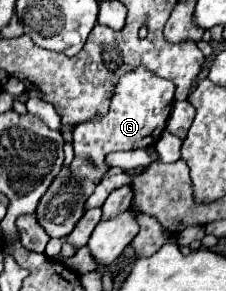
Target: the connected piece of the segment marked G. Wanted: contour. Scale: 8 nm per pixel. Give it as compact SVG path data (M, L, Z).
M136 66L118 80L108 114L90 122L82 122L74 128L74 160L70 166L62 166L60 174L54 178L36 208L36 220L50 238L66 238L74 230L74 224L78 224L78 220L86 212L84 204L88 196L94 192L94 186L102 180L102 176L110 170L110 166L106 166L106 156L110 152L146 148L158 142L166 128L172 102L174 84L152 74L144 66Z

